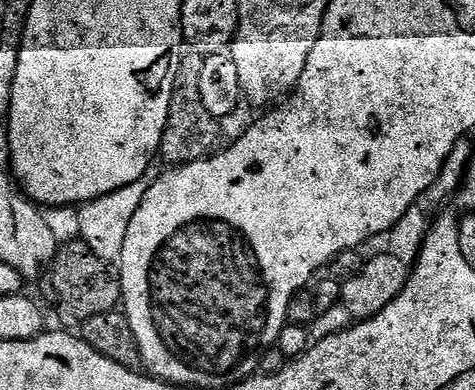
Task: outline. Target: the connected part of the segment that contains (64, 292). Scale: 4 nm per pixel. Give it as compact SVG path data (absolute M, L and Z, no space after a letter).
M80 239L65 244L52 258L39 278L40 289L44 292L45 299L52 304L53 311L68 324L65 326L79 326L92 316L109 313L121 304L120 282L117 274L108 269L111 269L109 262L100 259L91 247Z

